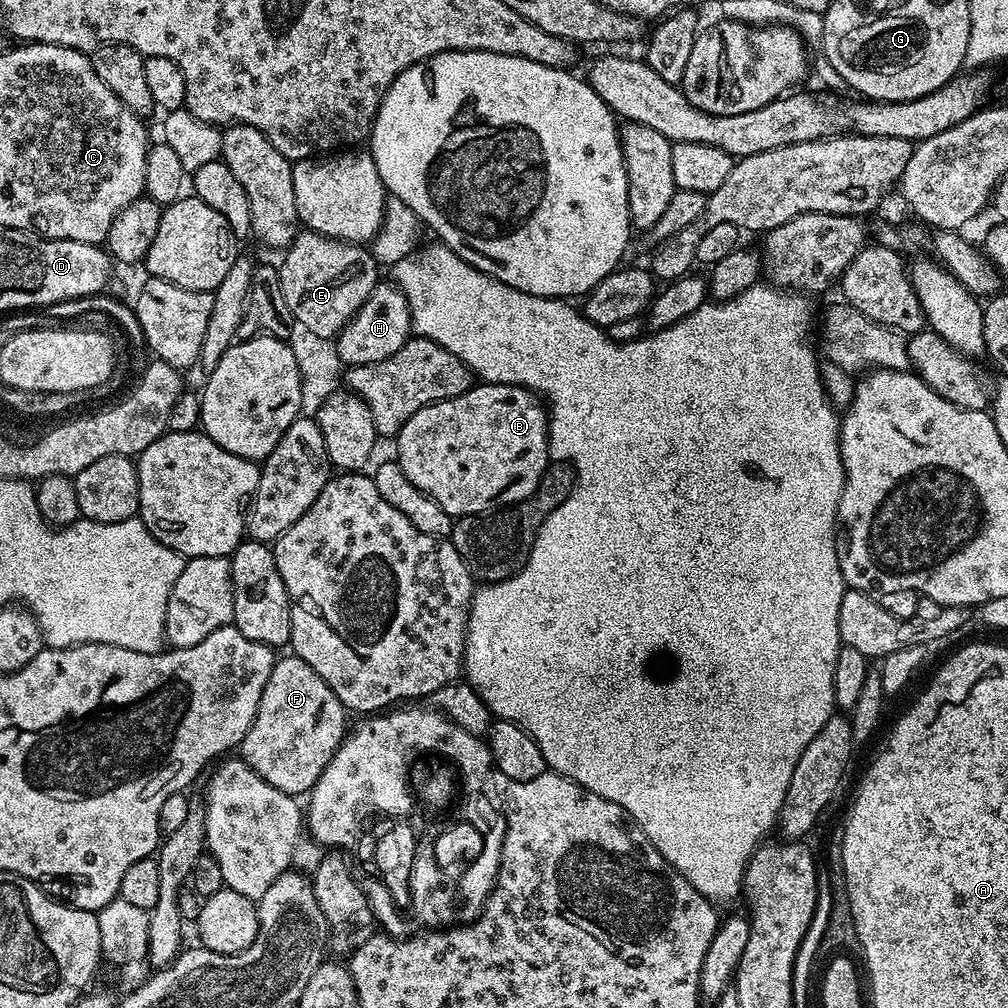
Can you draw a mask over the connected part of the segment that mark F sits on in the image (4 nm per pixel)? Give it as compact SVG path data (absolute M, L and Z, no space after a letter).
M295 654L287 655L281 655L270 670L270 678L258 702L256 717L238 752L263 780L270 782L270 786L282 790L287 796L300 798L311 792L322 770L326 770L330 758L344 743L346 709L344 703L334 694L334 690L330 690L330 686L326 686L326 682L322 682L322 678L318 678L318 674L314 674L314 670L310 670L310 666L302 662L302 658Z

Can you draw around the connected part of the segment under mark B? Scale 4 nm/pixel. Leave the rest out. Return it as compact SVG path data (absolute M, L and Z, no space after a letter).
M480 382L470 390L463 392L460 397L455 396L449 400L439 400L437 404L428 404L404 423L402 430L395 437L394 443L396 443L395 459L402 466L406 478L410 478L410 482L414 482L414 486L418 486L418 490L422 490L422 494L430 494L430 498L434 498L434 502L438 502L438 506L442 506L442 510L446 510L446 514L450 514L453 518L488 512L491 508L497 506L511 506L520 503L520 501L532 495L532 491L538 486L538 482L543 478L550 463L548 412L546 411L545 401L526 388L519 388L517 384Z

